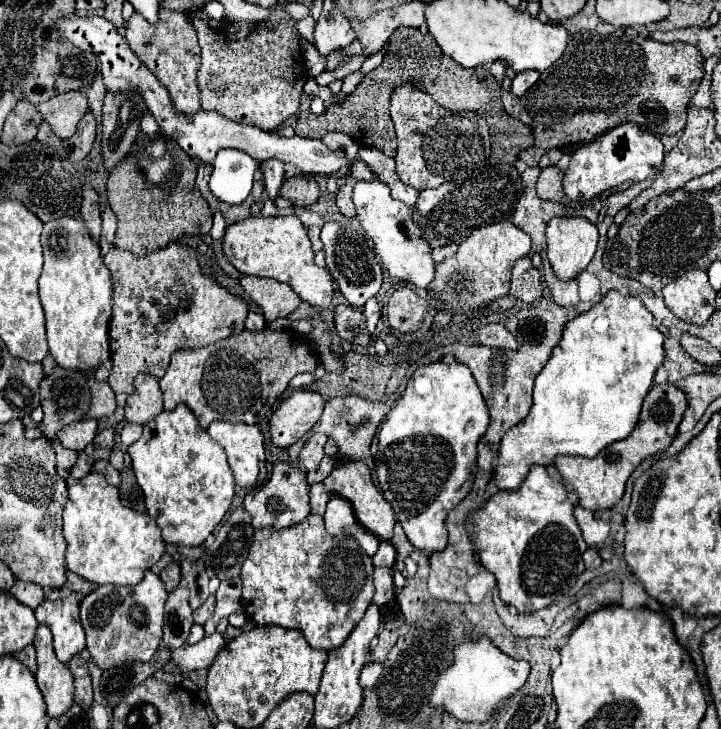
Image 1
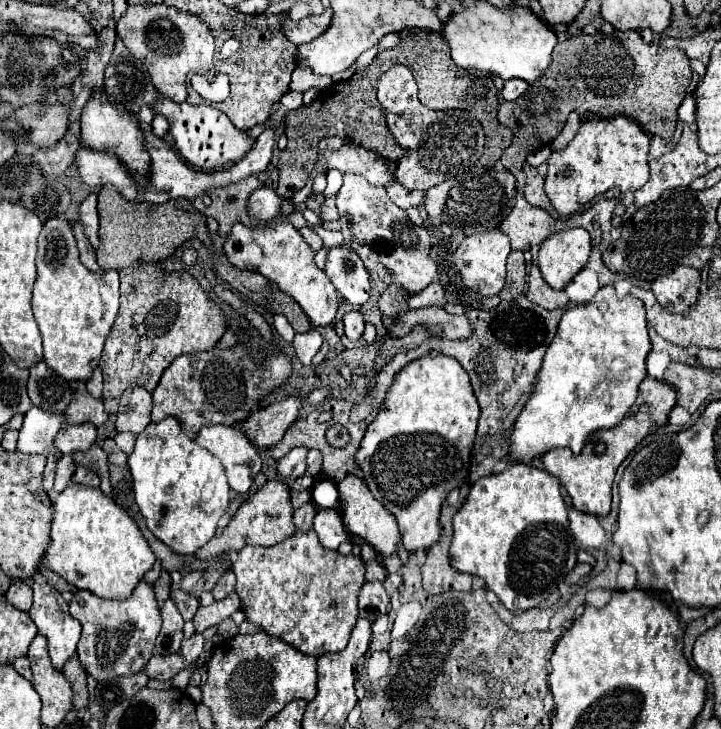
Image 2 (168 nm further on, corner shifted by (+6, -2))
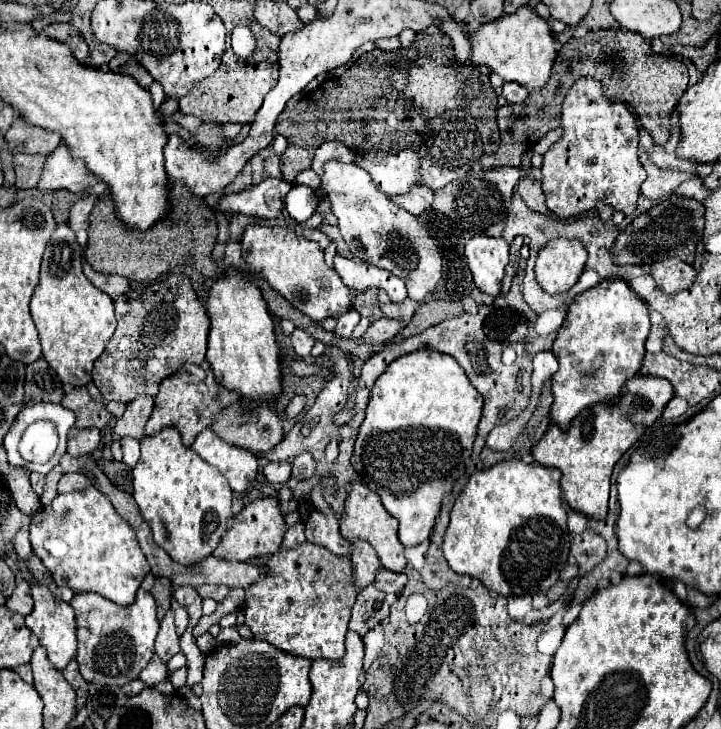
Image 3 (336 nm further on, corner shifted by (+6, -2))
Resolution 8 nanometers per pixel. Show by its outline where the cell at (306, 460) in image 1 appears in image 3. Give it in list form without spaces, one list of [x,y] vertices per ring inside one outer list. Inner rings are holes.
[[[268,463],[264,473],[266,473],[266,479],[270,483],[286,483],[290,479],[290,471],[292,471],[292,465],[290,463]]]

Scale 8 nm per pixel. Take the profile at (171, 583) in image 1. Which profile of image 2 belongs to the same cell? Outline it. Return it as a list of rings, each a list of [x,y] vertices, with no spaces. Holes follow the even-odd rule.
[[[162,569],[162,575],[160,579],[154,583],[154,591],[156,591],[156,599],[158,599],[158,605],[162,607],[164,601],[170,597],[170,573],[166,569]]]

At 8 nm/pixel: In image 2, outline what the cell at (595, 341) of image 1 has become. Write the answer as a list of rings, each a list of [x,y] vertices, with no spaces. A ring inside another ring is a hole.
[[[612,285],[600,287],[588,305],[568,309],[544,355],[534,393],[514,423],[510,461],[532,463],[556,447],[568,447],[580,455],[592,433],[616,427],[636,401],[650,349],[644,303],[630,295],[618,299]]]

